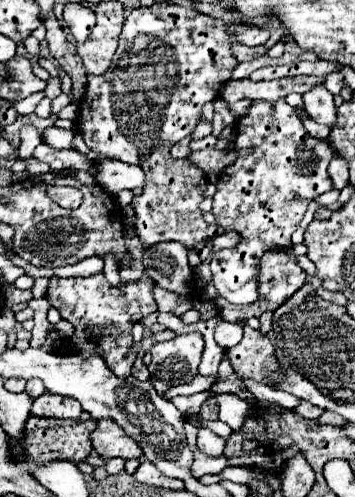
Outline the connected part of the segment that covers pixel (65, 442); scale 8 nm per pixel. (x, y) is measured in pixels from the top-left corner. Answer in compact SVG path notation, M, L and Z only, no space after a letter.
M30 416L24 424L24 446L22 456L32 462L54 462L54 460L68 460L74 464L80 464L86 460L86 456L92 450L90 434L94 430L94 420L58 420L58 418L38 418Z

